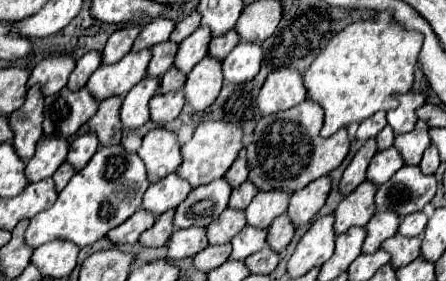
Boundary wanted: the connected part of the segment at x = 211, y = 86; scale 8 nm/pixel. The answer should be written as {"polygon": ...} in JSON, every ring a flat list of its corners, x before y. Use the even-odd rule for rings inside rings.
{"polygon":[[214,56,202,58,188,74,184,86,186,104,196,112,206,110,220,94,222,80,222,60,216,60]]}

